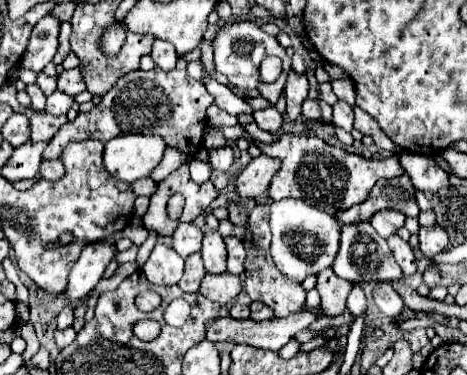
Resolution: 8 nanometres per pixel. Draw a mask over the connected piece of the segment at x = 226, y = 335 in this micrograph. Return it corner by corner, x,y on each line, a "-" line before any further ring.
318,306
318,308
304,308
300,312
286,316
286,318
274,318
272,322
254,322
250,318
248,320
234,320
230,316
224,316
224,318
216,318
214,322
208,324
206,338
212,340
212,342
226,340
226,342
232,342
232,344
248,344
248,346
254,346
254,348
266,348
266,350
278,352
294,334
308,330
308,326
314,320
318,320
322,314
324,314
324,308

